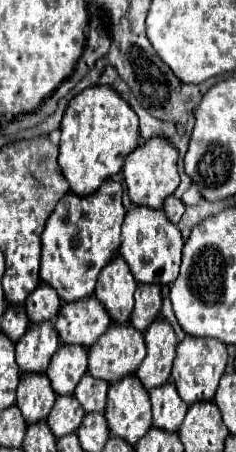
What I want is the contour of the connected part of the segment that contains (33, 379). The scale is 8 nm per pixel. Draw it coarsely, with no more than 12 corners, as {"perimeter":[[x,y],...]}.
{"perimeter":[[46,373],[20,375],[16,405],[26,423],[56,401]]}

